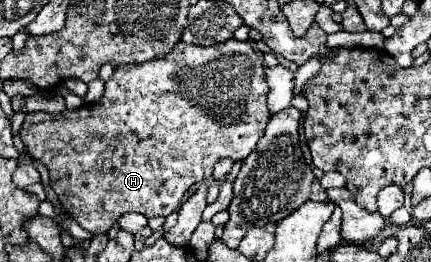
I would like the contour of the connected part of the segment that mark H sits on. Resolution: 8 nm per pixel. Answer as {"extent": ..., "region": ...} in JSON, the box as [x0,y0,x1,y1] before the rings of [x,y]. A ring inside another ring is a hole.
{"extent":[20,38,270,236],"region":[[[230,38],[230,42],[222,42],[218,46],[194,46],[186,42],[178,42],[164,58],[154,60],[154,62],[144,62],[144,64],[122,64],[114,68],[112,78],[106,82],[104,96],[92,104],[92,106],[82,106],[74,112],[64,110],[60,114],[50,114],[50,112],[32,112],[26,114],[26,120],[20,130],[20,138],[26,144],[26,150],[30,156],[38,158],[50,172],[52,188],[60,200],[60,204],[66,208],[66,212],[88,232],[94,236],[106,234],[112,224],[126,212],[140,212],[146,218],[154,216],[168,216],[170,212],[176,212],[182,204],[182,198],[186,190],[202,180],[208,180],[212,176],[212,168],[218,160],[230,158],[230,160],[244,160],[258,144],[258,140],[264,134],[266,122],[270,118],[268,106],[266,106],[266,94],[268,94],[268,84],[264,76],[264,66],[258,60],[252,42],[238,42],[236,38]]]}

